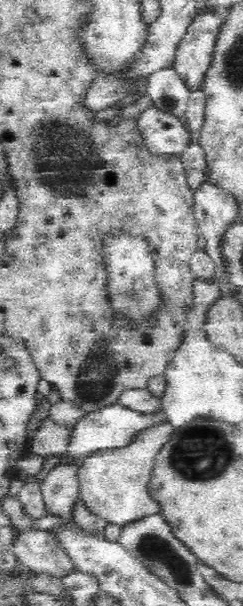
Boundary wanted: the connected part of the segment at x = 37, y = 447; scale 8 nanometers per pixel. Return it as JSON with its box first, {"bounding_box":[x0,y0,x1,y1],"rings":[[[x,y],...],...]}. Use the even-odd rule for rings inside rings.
{"bounding_box":[29,417,75,454],"rings":[[[49,417],[42,420],[29,451],[35,454],[65,454],[71,444],[75,424],[59,424]]]}

